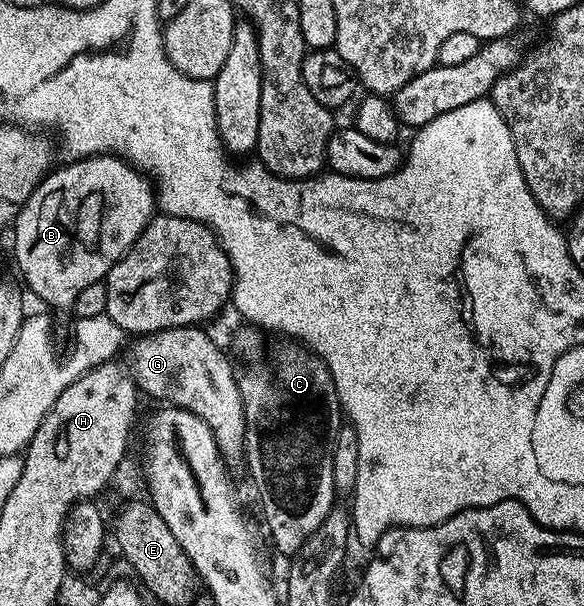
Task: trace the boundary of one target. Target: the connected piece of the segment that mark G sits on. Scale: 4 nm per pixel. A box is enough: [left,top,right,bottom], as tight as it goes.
[125,325,245,464]

